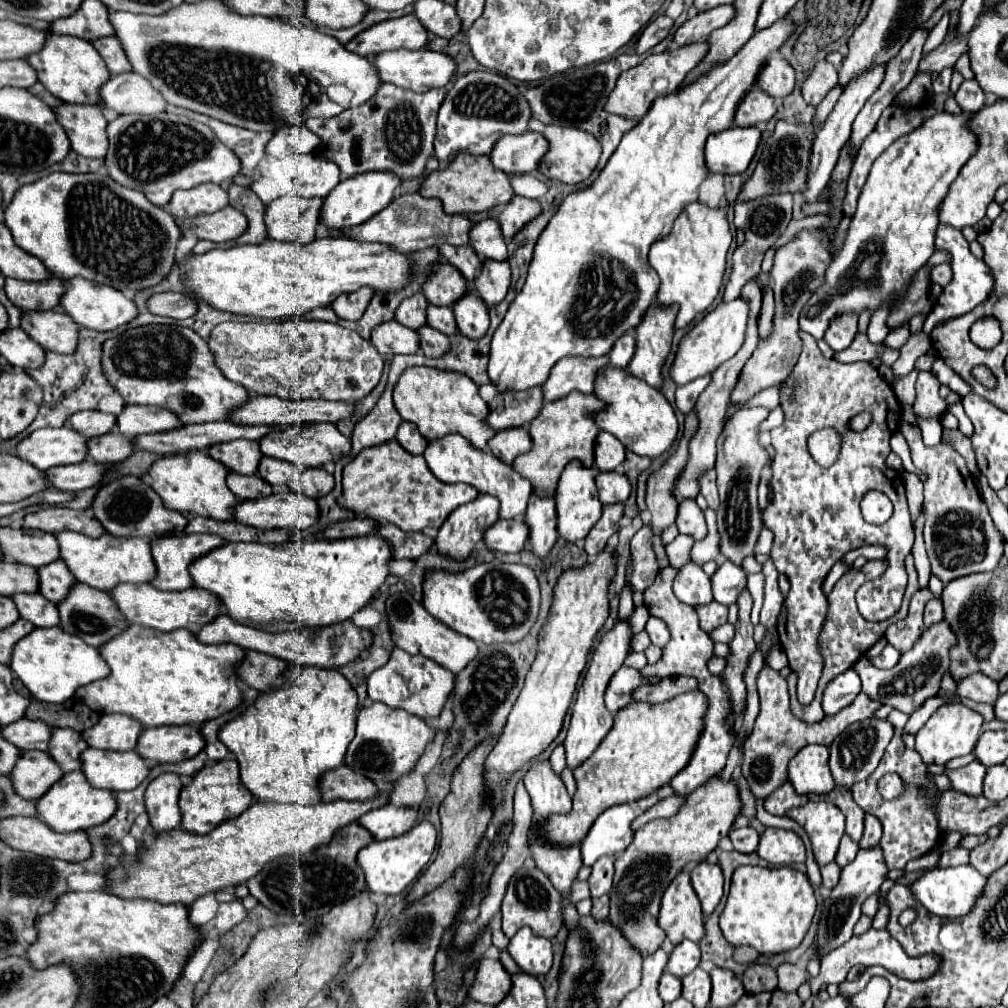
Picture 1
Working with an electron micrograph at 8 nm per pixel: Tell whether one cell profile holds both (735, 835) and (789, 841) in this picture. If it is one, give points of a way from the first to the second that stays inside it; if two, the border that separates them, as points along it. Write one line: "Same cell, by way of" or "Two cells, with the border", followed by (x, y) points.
Two cells, with the border (756, 852), (759, 841), (761, 840), (761, 838), (759, 837), (760, 832)

